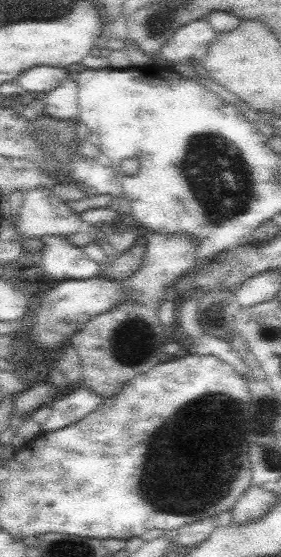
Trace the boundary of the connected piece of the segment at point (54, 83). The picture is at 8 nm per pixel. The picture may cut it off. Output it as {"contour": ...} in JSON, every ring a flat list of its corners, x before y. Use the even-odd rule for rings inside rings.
{"contour":[[34,66,18,76,16,82,25,92,45,92,57,88,67,76,65,68,53,66]]}

